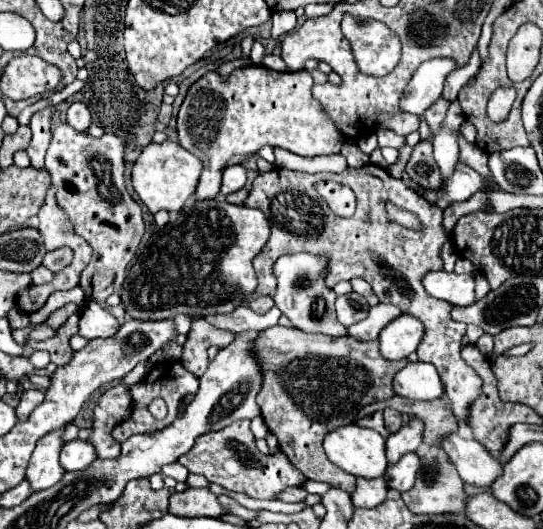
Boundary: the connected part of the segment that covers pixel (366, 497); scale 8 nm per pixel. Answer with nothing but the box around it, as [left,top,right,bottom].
[351,477,387,509]

